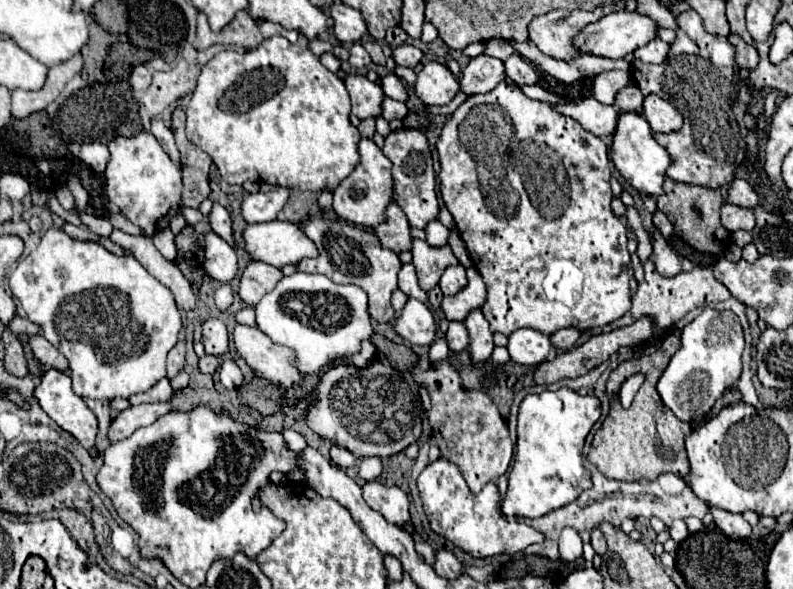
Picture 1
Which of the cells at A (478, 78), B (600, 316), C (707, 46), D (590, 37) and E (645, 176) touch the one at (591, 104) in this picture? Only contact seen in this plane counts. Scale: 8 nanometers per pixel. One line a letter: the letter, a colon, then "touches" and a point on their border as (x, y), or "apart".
A: apart
B: touches (576, 121)
C: apart
D: apart
E: touches (616, 123)

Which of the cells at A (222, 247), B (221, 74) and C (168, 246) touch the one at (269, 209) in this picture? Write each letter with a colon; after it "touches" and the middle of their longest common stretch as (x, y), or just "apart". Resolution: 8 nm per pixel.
A: apart
B: touches (284, 187)
C: apart

